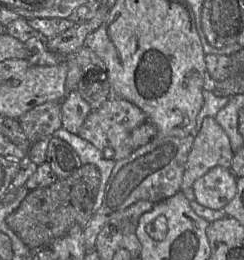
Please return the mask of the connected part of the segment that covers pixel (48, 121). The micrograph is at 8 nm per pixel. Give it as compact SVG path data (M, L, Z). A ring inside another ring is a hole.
M48 101L37 105L17 120L31 143L50 138L62 128L61 102Z

